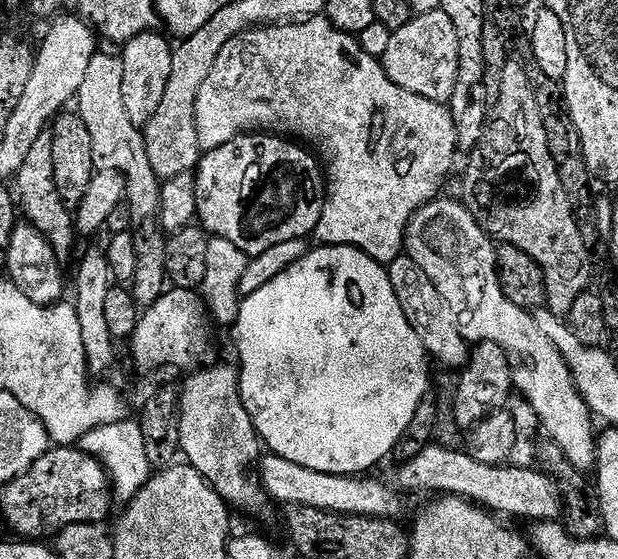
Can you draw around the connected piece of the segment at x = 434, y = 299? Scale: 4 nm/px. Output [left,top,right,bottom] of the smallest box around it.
[388,256,471,368]

